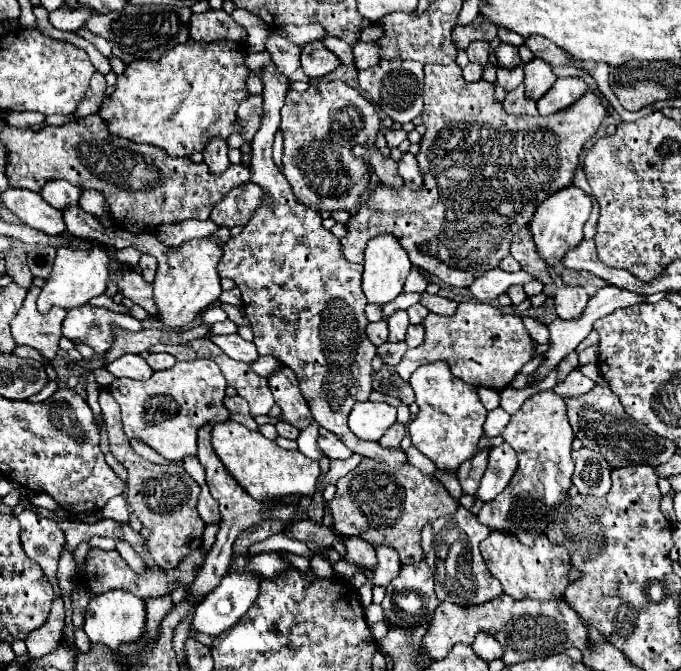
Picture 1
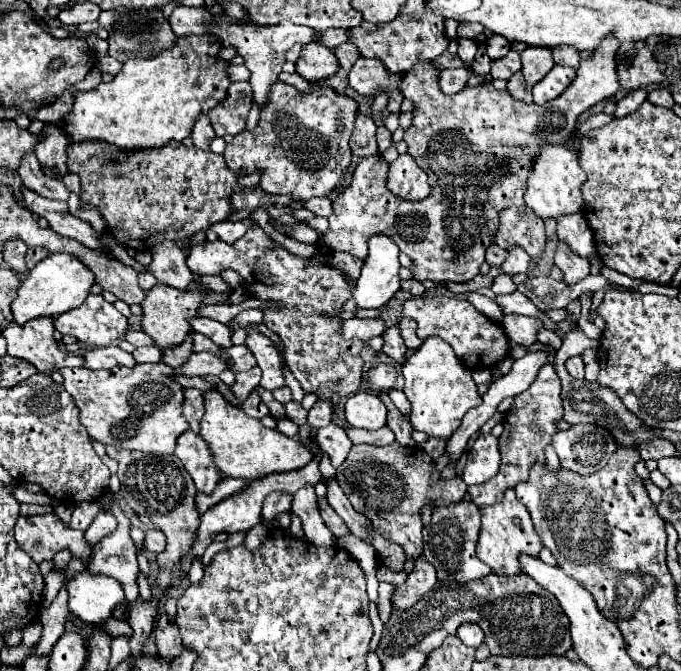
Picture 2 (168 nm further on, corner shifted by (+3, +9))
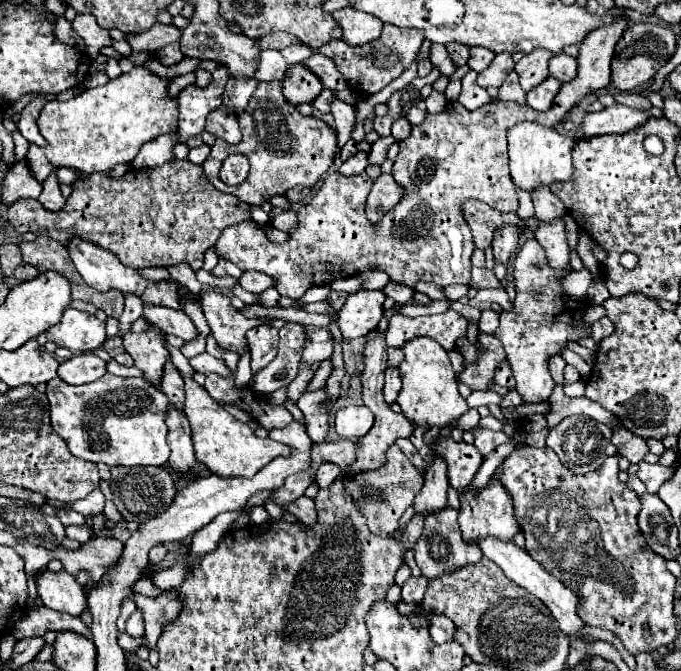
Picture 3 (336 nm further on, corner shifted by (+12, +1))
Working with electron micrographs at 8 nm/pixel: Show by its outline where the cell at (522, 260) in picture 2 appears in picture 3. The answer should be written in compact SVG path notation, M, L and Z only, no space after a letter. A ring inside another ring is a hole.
M504 225L500 227L500 231L496 231L492 239L492 249L498 263L504 263L504 265L508 263L510 255L518 249L518 237L520 237L520 229L512 225Z

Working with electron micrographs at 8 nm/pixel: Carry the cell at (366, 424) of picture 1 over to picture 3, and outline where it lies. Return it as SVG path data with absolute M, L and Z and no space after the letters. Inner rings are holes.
M348 405L336 411L334 429L344 439L364 437L372 425L374 425L374 415L364 405Z

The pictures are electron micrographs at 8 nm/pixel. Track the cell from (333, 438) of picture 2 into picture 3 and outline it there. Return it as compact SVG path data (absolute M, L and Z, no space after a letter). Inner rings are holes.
M322 463L318 473L316 473L316 483L318 483L318 487L328 487L328 483L332 483L338 475L340 475L340 467L338 465Z

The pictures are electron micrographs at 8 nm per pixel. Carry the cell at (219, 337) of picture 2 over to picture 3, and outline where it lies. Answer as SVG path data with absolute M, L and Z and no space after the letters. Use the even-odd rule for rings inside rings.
M146 305L144 307L144 315L142 315L150 325L158 327L162 333L172 333L182 337L184 341L190 341L198 335L194 323L190 321L190 317L184 311L174 311L168 307L154 307L154 305Z

